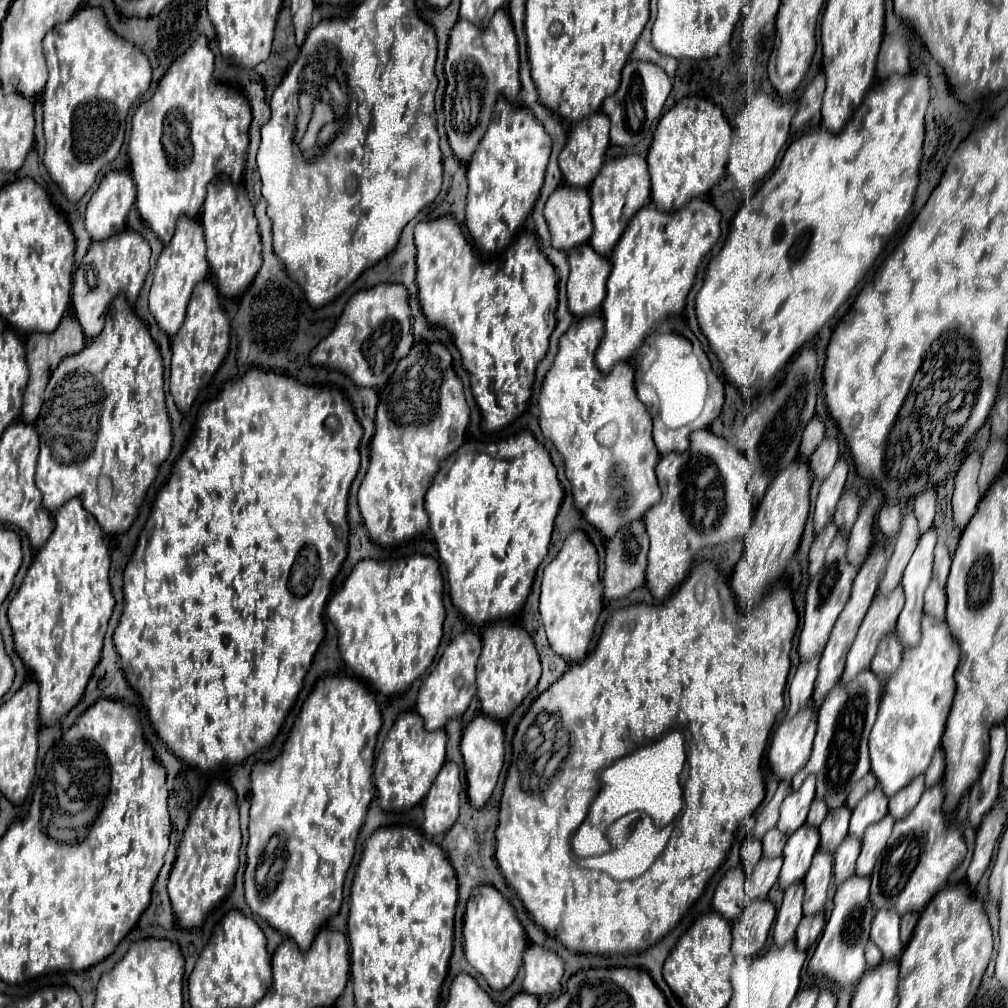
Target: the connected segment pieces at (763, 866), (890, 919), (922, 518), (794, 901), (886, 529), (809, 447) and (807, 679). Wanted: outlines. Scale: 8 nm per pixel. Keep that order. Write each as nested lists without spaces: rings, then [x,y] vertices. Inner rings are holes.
[[[763,857],[757,863],[753,875],[745,881],[745,893],[747,893],[747,897],[749,899],[767,899],[769,889],[777,881],[779,869],[781,869],[781,857],[775,857],[775,859]]]
[[[881,909],[871,925],[871,941],[881,949],[883,959],[897,959],[903,951],[899,941],[899,913],[893,909]]]
[[[927,489],[923,493],[919,493],[915,497],[915,503],[913,503],[913,511],[915,511],[915,517],[919,521],[919,531],[925,533],[931,523],[933,523],[933,517],[935,517],[935,491],[933,489]]]
[[[793,883],[785,889],[785,897],[781,909],[775,917],[773,925],[773,939],[777,947],[783,947],[789,939],[795,937],[795,929],[801,921],[801,901],[803,901],[803,883]]]
[[[885,503],[877,517],[877,527],[885,537],[895,537],[901,527],[901,509],[897,503]]]
[[[813,417],[813,419],[809,421],[809,425],[805,427],[803,437],[801,437],[799,457],[809,459],[809,457],[811,457],[811,453],[813,453],[813,449],[817,449],[817,445],[821,443],[823,435],[825,435],[825,425],[821,423],[821,419],[819,419],[819,417]]]
[[[815,655],[813,659],[801,661],[801,665],[797,667],[797,673],[795,673],[791,687],[789,687],[789,697],[791,697],[789,711],[791,713],[797,713],[801,709],[801,705],[805,705],[805,701],[811,701],[813,683],[817,677],[817,663],[819,663],[819,659]]]

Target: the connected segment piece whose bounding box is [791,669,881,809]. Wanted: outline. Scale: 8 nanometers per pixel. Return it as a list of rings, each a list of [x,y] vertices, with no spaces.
[[[861,671],[849,683],[837,683],[817,713],[817,735],[813,741],[813,751],[807,765],[795,773],[791,789],[797,791],[803,779],[811,773],[817,775],[817,797],[821,797],[829,809],[845,805],[849,789],[869,773],[869,751],[867,737],[875,723],[877,707],[881,701],[881,681],[871,671]]]

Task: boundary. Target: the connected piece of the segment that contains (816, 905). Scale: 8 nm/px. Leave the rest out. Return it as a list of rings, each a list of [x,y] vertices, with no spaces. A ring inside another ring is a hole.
[[[817,849],[813,855],[813,863],[803,879],[805,883],[805,901],[803,913],[813,915],[823,909],[827,897],[827,885],[831,881],[831,867],[833,867],[833,853]]]

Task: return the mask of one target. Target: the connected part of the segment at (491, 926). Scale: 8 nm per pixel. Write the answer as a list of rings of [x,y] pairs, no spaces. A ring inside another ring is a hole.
[[[477,885],[471,891],[465,911],[463,937],[465,937],[467,961],[485,977],[489,987],[495,991],[509,987],[519,971],[521,957],[527,947],[527,937],[523,925],[517,919],[515,909],[493,885]]]

